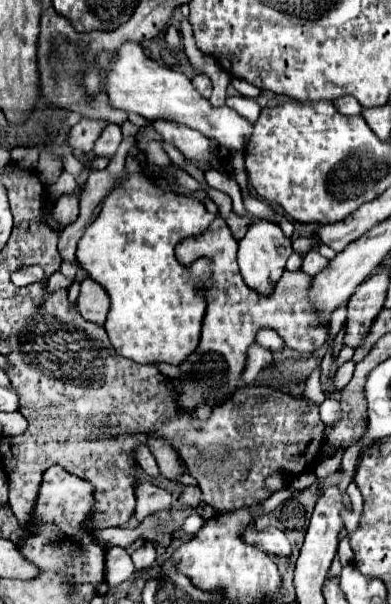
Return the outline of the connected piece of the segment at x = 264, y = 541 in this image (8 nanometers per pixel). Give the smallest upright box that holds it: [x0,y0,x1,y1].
[240,526,290,556]

